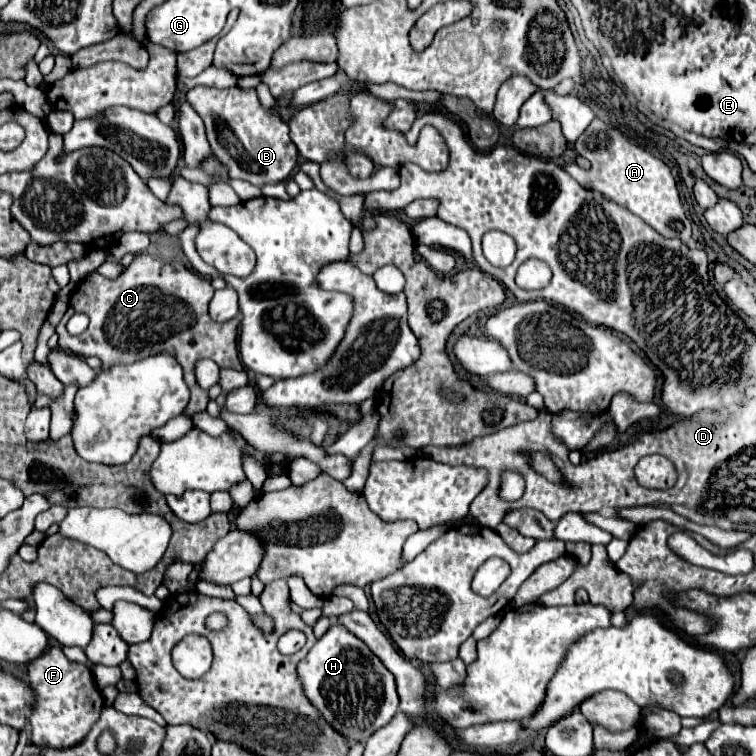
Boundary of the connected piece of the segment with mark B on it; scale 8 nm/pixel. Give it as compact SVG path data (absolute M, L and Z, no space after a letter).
M195 86L187 92L187 102L205 122L213 154L227 168L229 178L241 178L255 186L289 178L297 164L297 148L289 138L289 126L277 114L263 110L255 90Z

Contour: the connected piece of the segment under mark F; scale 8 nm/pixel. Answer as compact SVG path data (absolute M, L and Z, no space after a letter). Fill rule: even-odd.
M47 648L35 662L27 664L27 684L35 694L35 706L29 714L31 744L67 748L79 744L103 710L103 696L95 688L89 666L71 662L61 648Z

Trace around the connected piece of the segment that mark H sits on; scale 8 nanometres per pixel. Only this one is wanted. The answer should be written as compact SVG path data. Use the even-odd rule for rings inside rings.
M333 624L323 638L317 640L309 654L299 662L297 676L309 702L333 730L347 738L349 744L365 742L373 732L385 726L399 708L393 674L385 670L383 662L379 662L379 658L375 658L375 654L341 624Z

